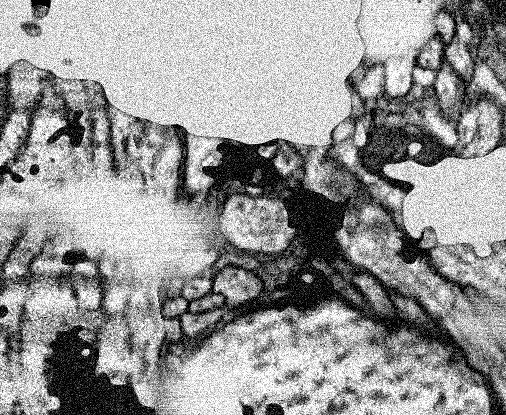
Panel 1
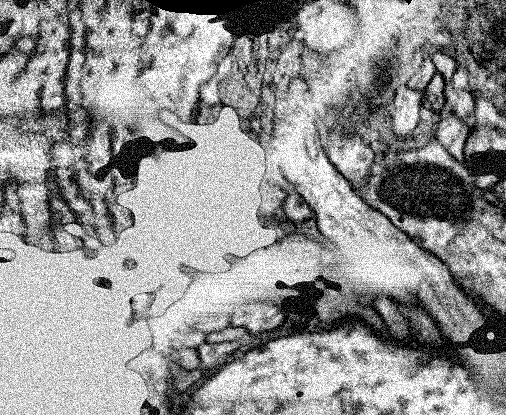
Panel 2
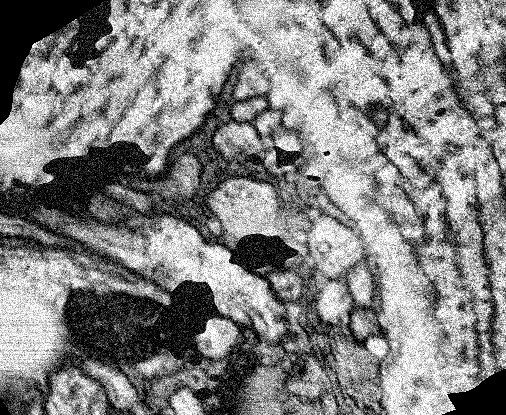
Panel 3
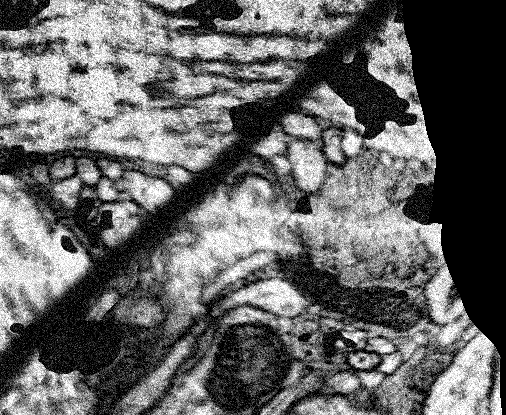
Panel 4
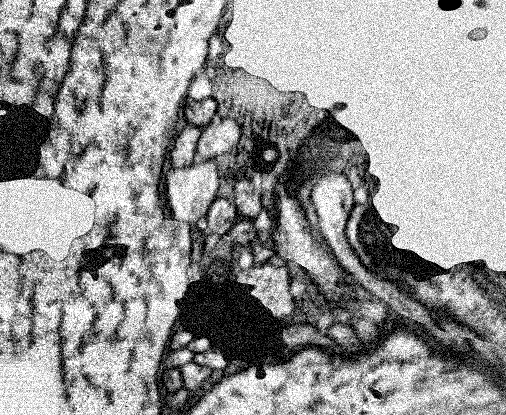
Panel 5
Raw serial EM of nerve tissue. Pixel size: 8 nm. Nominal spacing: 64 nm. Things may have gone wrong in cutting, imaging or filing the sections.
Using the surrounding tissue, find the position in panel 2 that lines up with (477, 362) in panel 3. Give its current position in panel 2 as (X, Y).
(121, 16)

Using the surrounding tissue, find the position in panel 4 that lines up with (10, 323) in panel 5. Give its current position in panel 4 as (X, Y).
(126, 0)

